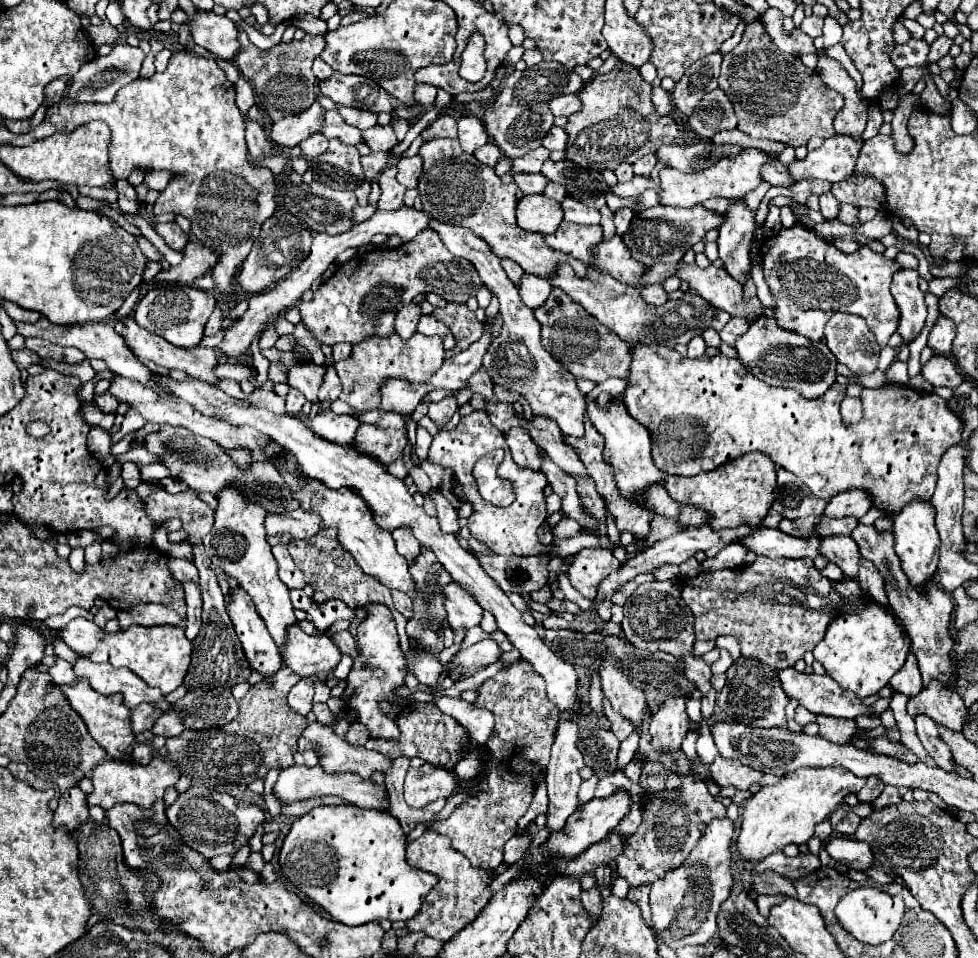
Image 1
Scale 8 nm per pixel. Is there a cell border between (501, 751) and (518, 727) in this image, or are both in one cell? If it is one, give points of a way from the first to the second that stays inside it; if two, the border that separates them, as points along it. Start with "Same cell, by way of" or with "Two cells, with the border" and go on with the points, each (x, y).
Same cell, by way of (512, 739)

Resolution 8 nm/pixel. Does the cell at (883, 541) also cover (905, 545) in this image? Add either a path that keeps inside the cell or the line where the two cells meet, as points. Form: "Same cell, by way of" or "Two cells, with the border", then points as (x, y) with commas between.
Two cells, with the border (893, 531), (894, 549), (896, 555), (900, 558), (904, 573), (910, 579), (910, 583), (913, 583), (917, 588), (922, 588), (929, 580), (934, 580)

